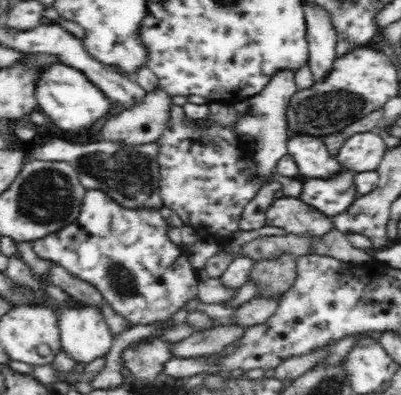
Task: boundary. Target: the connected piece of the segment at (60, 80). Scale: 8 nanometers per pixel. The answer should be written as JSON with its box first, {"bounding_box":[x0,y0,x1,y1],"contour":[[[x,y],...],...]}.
{"bounding_box":[37,62,112,134],"contour":[[[61,62],[41,70],[37,80],[37,109],[45,113],[54,126],[69,134],[85,134],[97,120],[107,118],[112,102],[81,71]]]}

